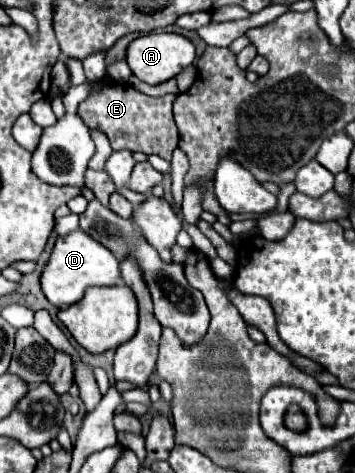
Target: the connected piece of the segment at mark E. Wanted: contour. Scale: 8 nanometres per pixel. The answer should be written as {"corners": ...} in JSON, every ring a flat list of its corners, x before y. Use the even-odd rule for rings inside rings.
{"corners":[[123,82,99,84,99,88,93,90,79,104,79,116,89,128,95,128,107,134,113,150,143,152,147,156,157,154,163,160,171,160,171,154,179,142,179,134,177,134,173,112,171,112,173,100,175,100,173,94,167,94,161,98,145,96,137,92,133,86,123,84]]}

